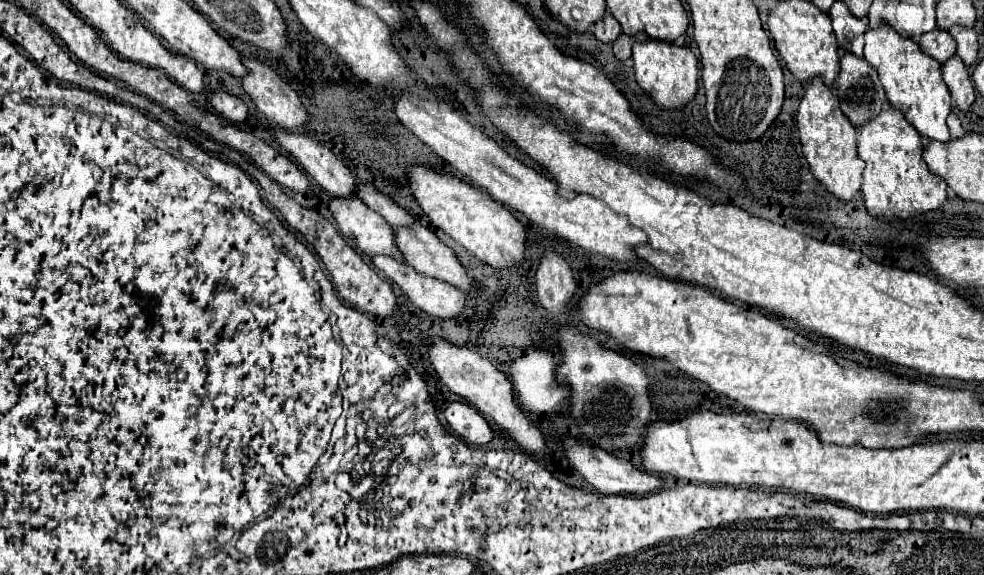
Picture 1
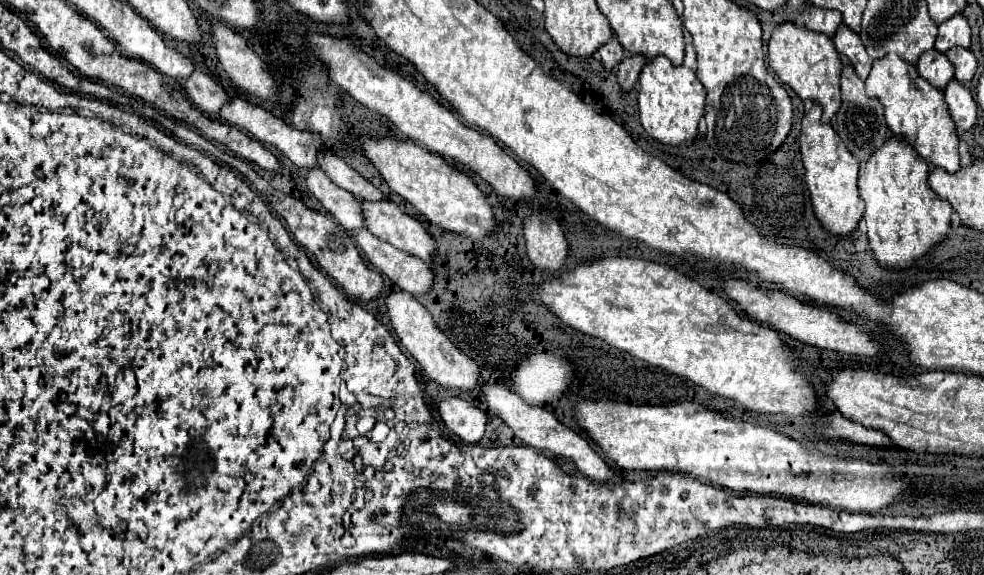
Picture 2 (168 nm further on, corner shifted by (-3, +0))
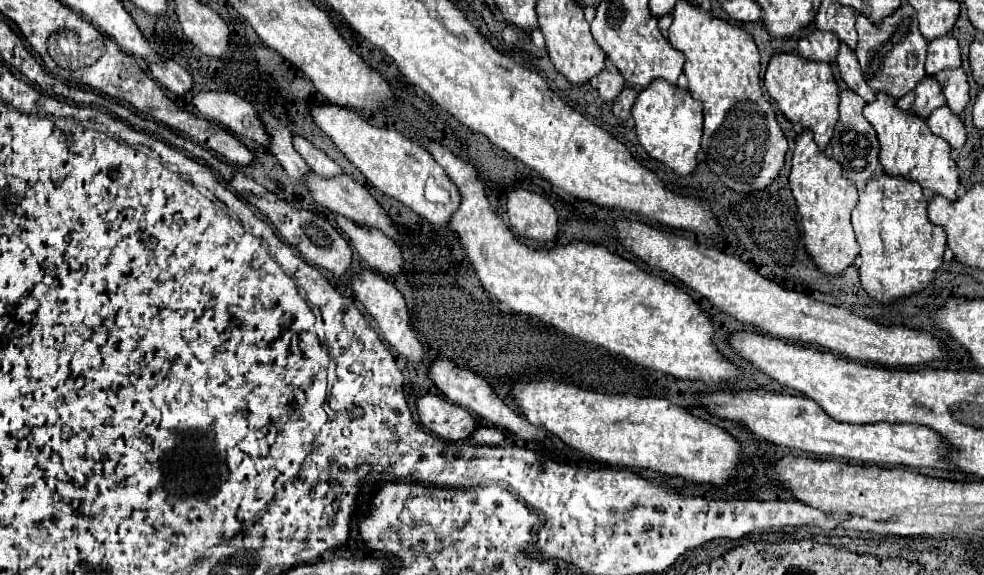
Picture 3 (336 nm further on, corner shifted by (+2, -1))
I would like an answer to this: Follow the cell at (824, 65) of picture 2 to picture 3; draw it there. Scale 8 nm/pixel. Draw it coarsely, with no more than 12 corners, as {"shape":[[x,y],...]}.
{"shape":[[781,52],[763,86],[825,150],[839,88],[825,62]]}

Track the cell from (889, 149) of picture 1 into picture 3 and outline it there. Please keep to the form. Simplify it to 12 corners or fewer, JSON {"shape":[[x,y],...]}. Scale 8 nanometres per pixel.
{"shape":[[871,178],[853,210],[861,286],[925,290],[945,232],[919,184]]}

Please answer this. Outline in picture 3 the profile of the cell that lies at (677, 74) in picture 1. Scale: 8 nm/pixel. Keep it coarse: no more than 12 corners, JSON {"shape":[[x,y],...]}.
{"shape":[[665,80],[637,96],[637,140],[677,176],[695,170],[703,104]]}

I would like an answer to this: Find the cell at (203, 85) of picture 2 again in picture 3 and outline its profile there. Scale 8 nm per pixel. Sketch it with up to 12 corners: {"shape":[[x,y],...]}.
{"shape":[[173,60],[149,62],[153,80],[185,96],[189,72]]}

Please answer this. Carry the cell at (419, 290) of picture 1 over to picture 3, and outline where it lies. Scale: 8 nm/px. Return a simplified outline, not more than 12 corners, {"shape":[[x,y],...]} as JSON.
{"shape":[[335,216],[339,228],[365,264],[397,276],[399,246],[381,230]]}

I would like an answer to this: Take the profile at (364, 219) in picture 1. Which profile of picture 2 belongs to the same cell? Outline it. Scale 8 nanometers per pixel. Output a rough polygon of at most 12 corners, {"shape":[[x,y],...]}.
{"shape":[[320,169],[308,189],[346,231],[366,227],[358,197],[342,191]]}

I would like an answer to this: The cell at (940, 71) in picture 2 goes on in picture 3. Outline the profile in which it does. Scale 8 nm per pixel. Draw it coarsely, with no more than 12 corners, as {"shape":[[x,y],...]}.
{"shape":[[925,76],[899,98],[901,112],[929,118],[945,104],[939,82]]}

